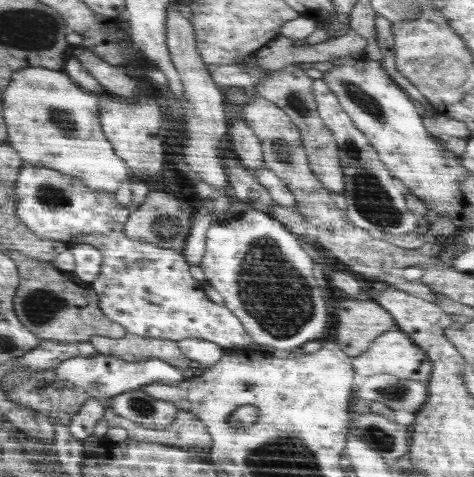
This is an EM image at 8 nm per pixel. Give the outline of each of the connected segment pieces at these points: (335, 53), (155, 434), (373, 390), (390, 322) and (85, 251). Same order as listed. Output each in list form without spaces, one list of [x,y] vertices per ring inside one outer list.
[[[350,34],[347,38],[326,39],[317,44],[304,45],[282,36],[268,41],[258,50],[259,65],[264,69],[278,70],[289,64],[326,62],[330,58],[342,58],[368,45],[362,36]]]
[[[110,406],[105,408],[103,418],[107,420],[108,426],[125,428],[129,438],[137,442],[158,442],[162,445],[171,446],[210,446],[210,434],[207,426],[191,412],[181,410],[177,414],[172,425],[164,430],[142,427],[137,422],[132,422],[123,416],[117,415]]]
[[[378,374],[361,378],[354,394],[370,403],[381,402],[392,410],[416,413],[429,399],[427,383],[392,374]]]
[[[357,299],[344,300],[338,306],[338,328],[332,332],[338,340],[338,346],[351,357],[360,356],[367,352],[374,341],[377,341],[382,334],[392,330],[399,330],[396,320],[384,307],[376,301]]]
[[[81,244],[68,247],[73,254],[75,269],[74,274],[80,280],[91,283],[100,277],[104,267],[104,253],[98,247]]]

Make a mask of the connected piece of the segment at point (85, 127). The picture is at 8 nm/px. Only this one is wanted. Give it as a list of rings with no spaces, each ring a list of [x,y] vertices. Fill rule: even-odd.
[[[26,68],[14,73],[8,88],[1,93],[3,119],[8,126],[8,142],[26,163],[34,166],[50,167],[52,170],[62,170],[62,174],[72,174],[76,178],[84,179],[93,190],[105,190],[115,193],[123,182],[132,183],[136,176],[130,176],[130,168],[120,160],[120,156],[113,149],[112,143],[106,140],[102,132],[102,102],[97,95],[78,86],[73,79],[56,70],[46,68]]]

